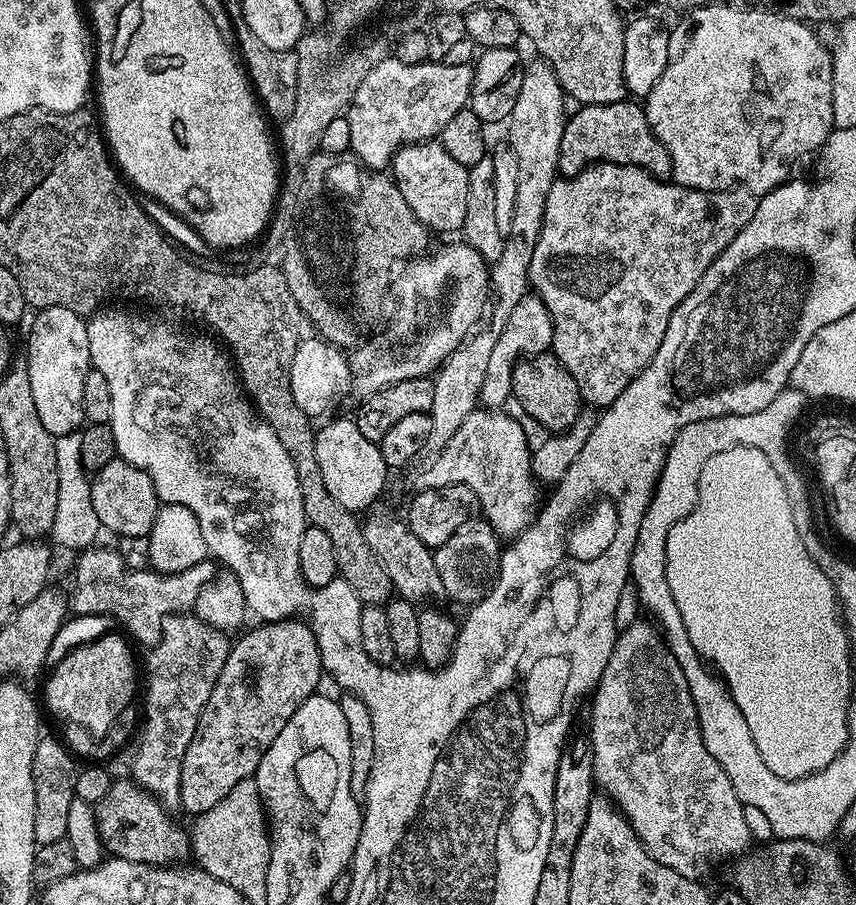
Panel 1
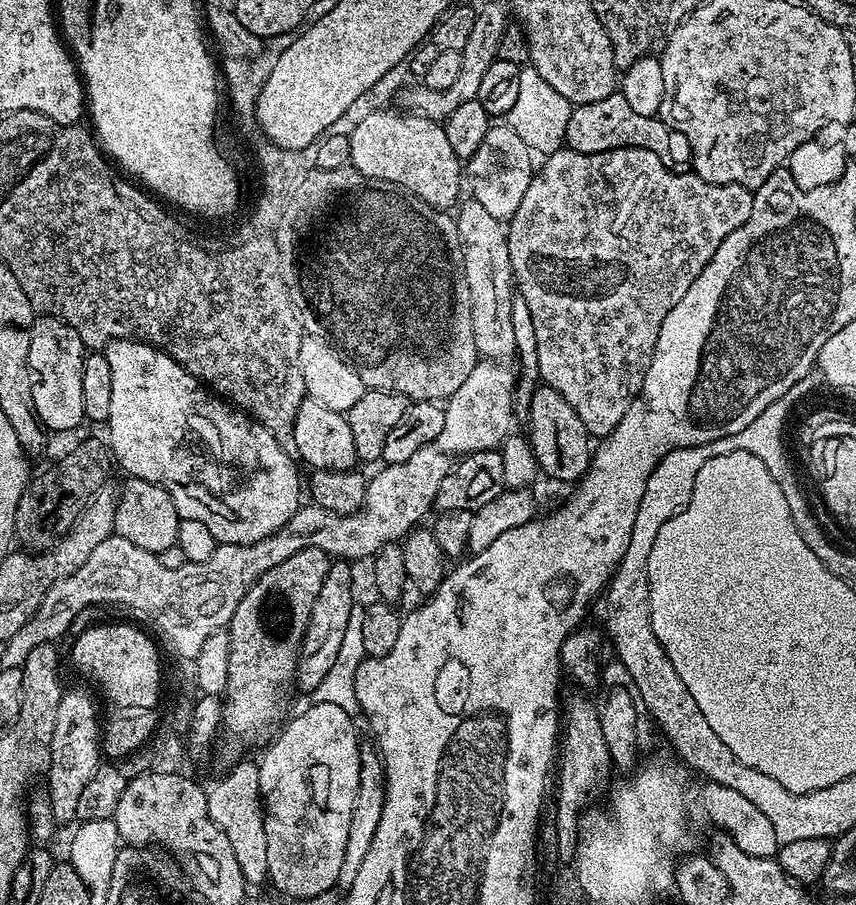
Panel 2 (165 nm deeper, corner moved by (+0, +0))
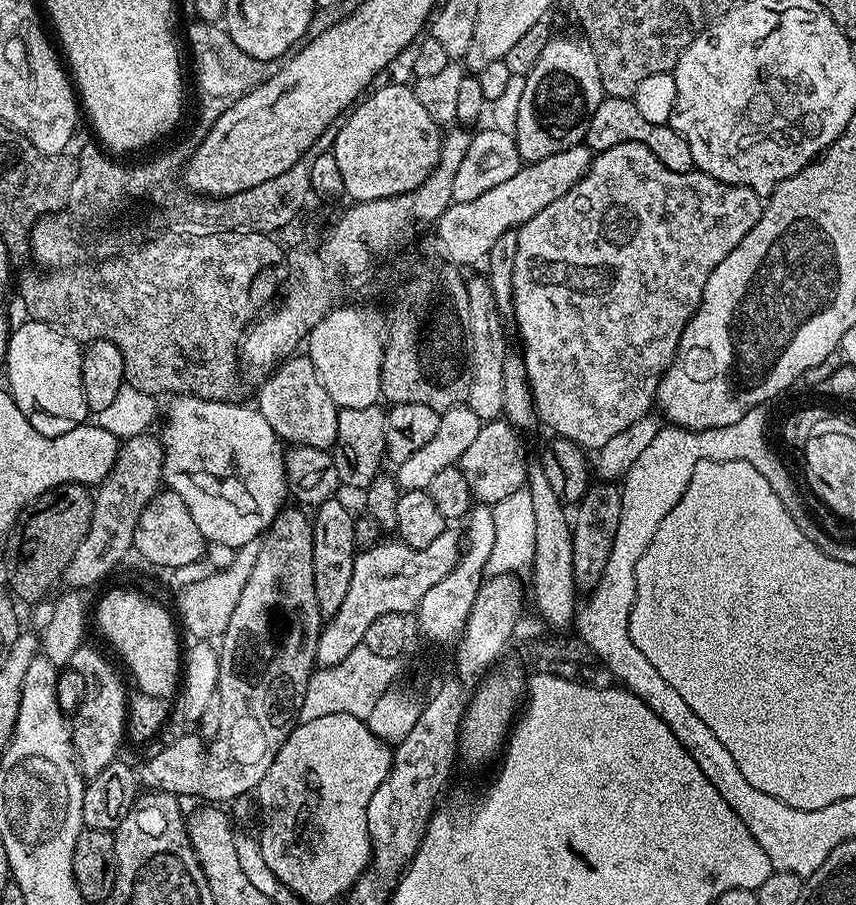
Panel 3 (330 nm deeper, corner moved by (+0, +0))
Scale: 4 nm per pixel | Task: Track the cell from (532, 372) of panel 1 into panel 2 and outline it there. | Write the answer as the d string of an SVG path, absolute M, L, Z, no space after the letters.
M538 386L530 398L526 417L529 431L526 432L528 442L532 445L534 458L539 464L539 471L545 472L552 480L579 481L588 471L588 463L592 461L590 437L582 418L574 414L574 406L558 394L558 390L547 386Z

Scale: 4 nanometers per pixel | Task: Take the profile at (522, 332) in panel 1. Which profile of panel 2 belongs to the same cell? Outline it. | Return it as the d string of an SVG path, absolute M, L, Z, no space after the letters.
M481 359L470 370L470 375L466 377L466 382L454 390L454 394L449 396L443 405L444 425L442 434L438 434L435 447L441 452L448 453L453 458L463 458L473 452L491 452L499 449L504 439L513 431L512 420L514 421L514 405L512 395L516 393L517 373L508 369L509 365L504 362L493 362Z

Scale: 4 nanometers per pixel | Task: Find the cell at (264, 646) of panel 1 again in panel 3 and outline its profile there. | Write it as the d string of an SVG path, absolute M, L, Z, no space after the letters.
M340 498L321 500L315 505L312 521L312 541L314 542L314 594L318 594L320 611L331 618L338 614L342 598L346 598L350 577L354 575L358 545L356 543L357 517L340 501Z

